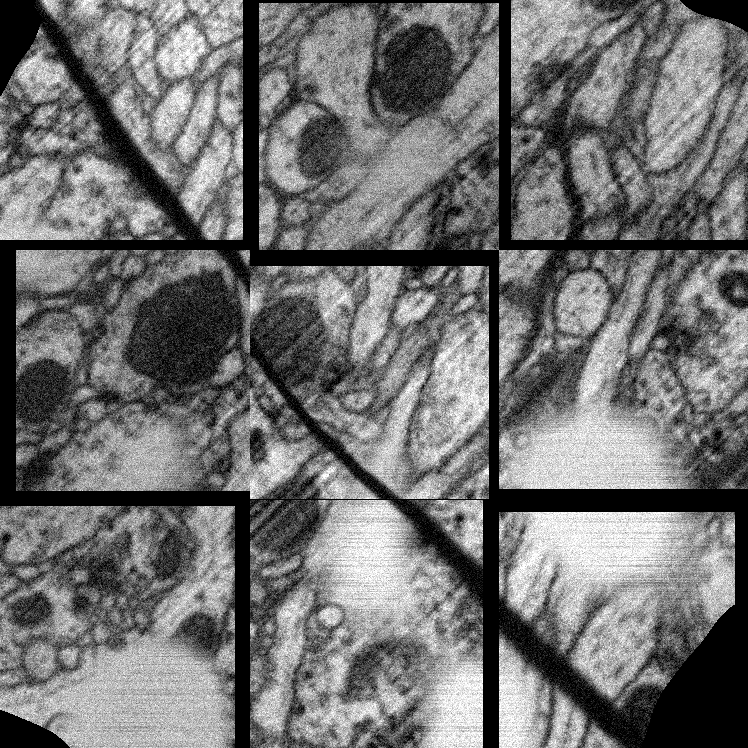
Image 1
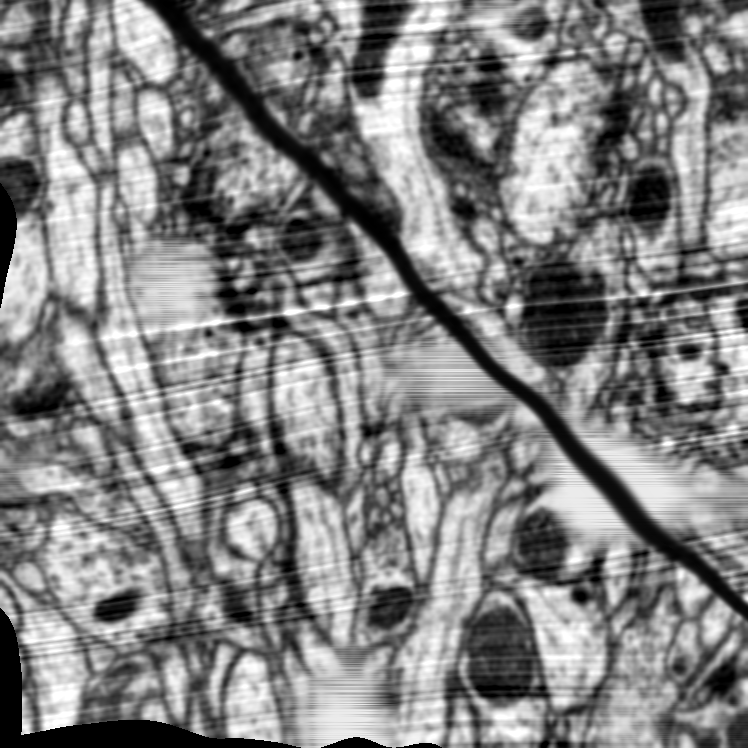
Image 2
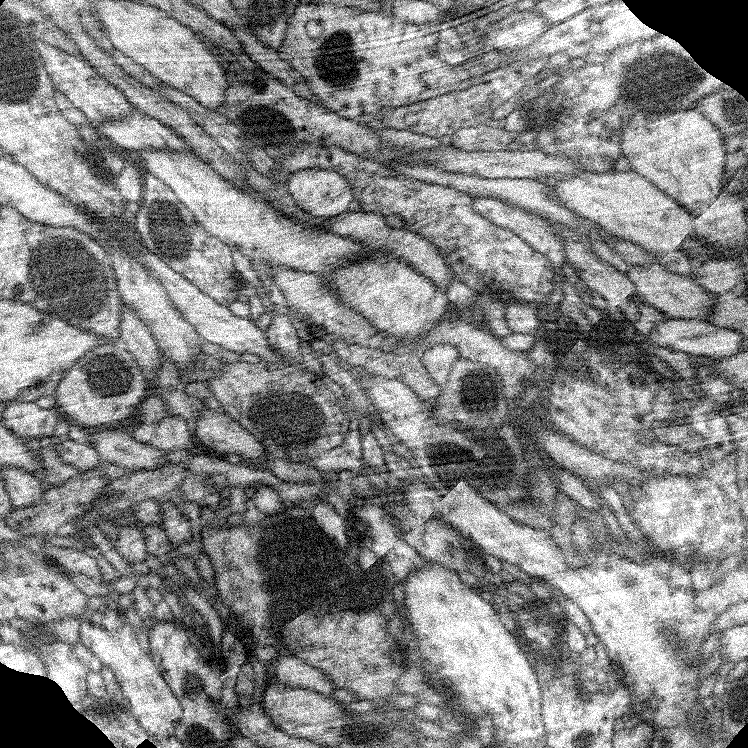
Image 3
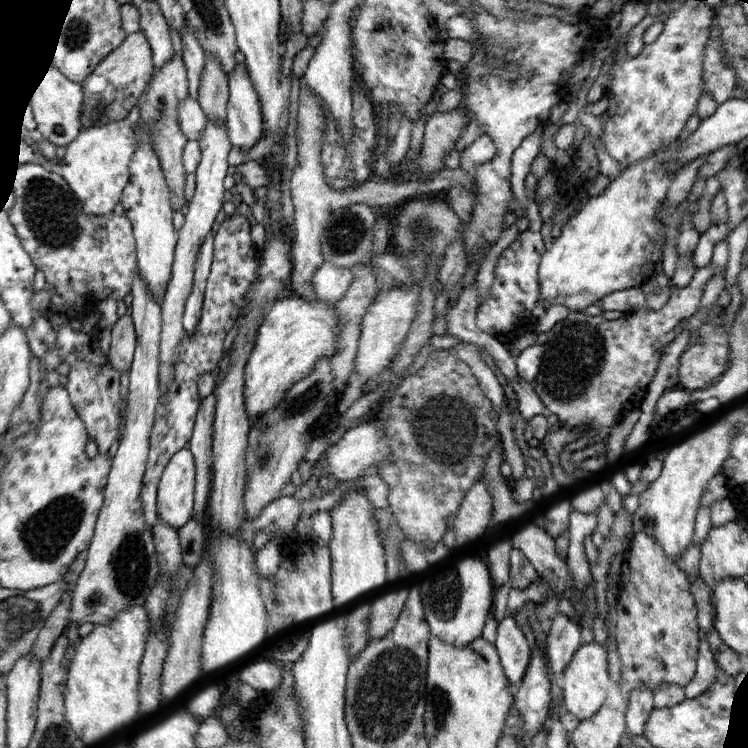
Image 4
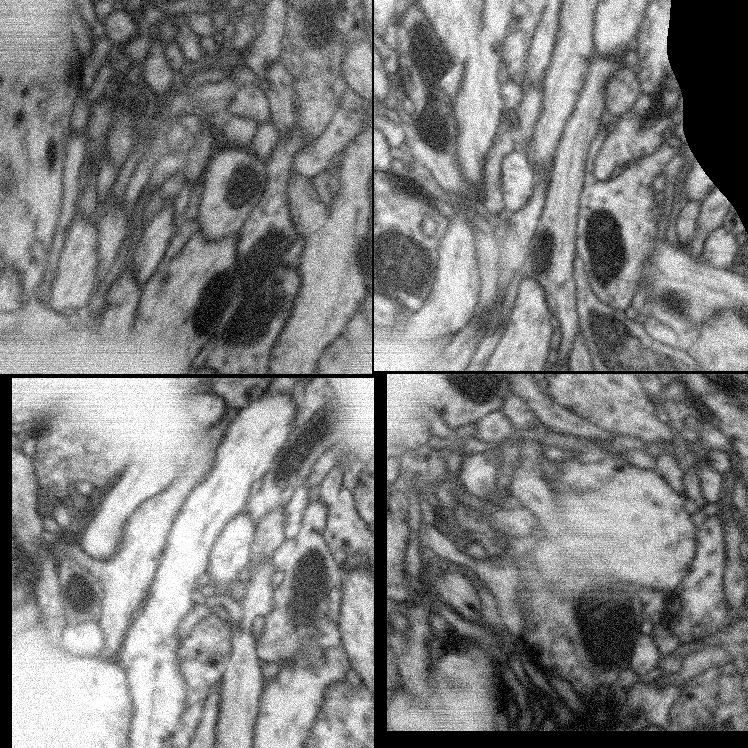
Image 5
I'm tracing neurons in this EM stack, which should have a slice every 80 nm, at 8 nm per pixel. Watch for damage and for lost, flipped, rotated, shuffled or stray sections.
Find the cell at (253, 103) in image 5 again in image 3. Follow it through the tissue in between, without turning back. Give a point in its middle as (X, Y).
(168, 435)

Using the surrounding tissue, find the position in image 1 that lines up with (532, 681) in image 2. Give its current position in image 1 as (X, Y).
(391, 36)

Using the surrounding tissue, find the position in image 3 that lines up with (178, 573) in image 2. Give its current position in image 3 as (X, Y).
(328, 113)

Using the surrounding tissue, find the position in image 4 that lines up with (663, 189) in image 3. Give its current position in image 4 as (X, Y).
(126, 177)

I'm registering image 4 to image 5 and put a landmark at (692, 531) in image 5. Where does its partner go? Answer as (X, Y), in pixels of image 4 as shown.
(543, 250)

